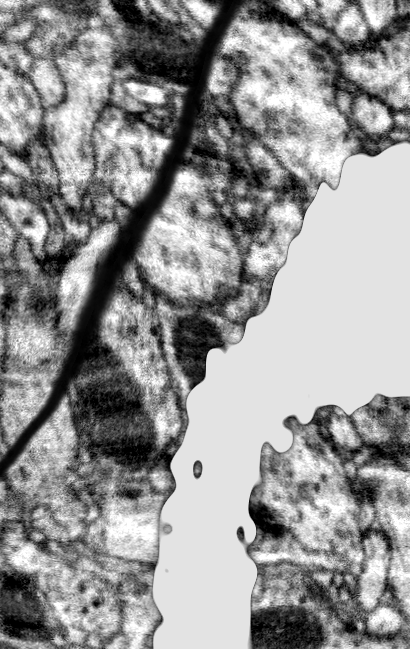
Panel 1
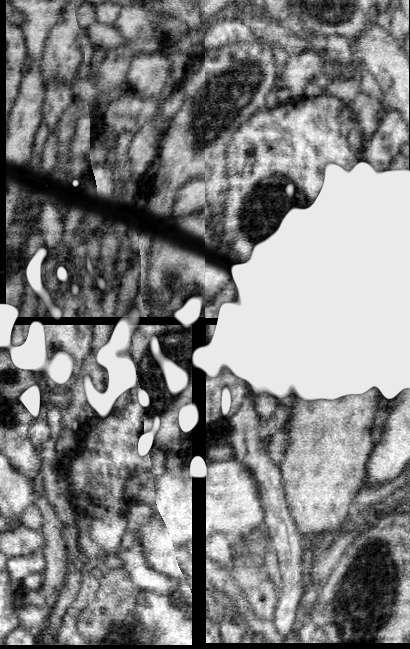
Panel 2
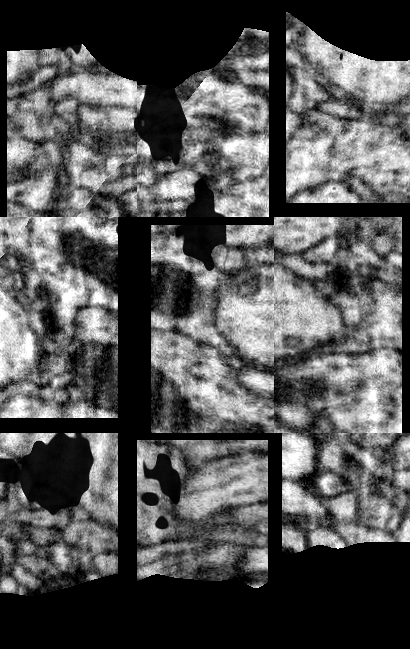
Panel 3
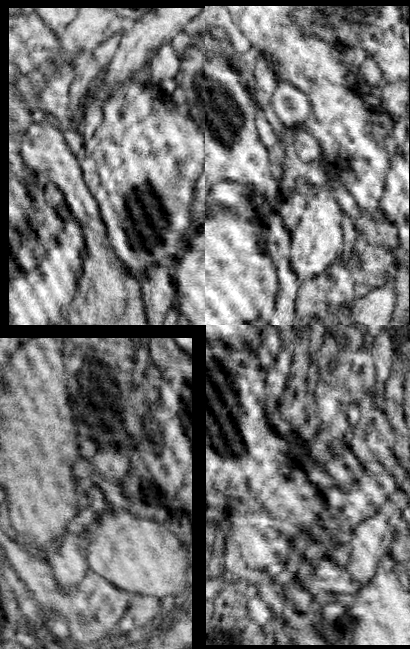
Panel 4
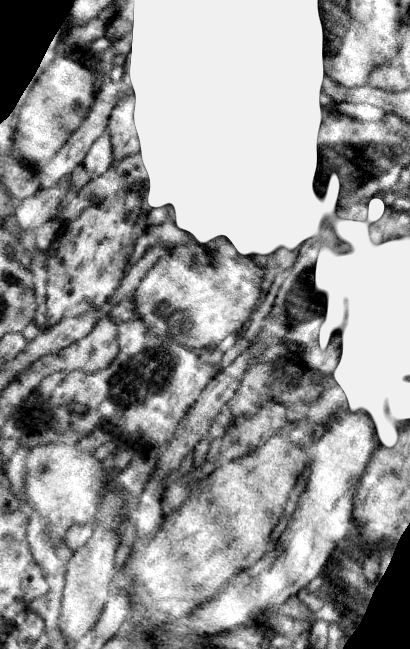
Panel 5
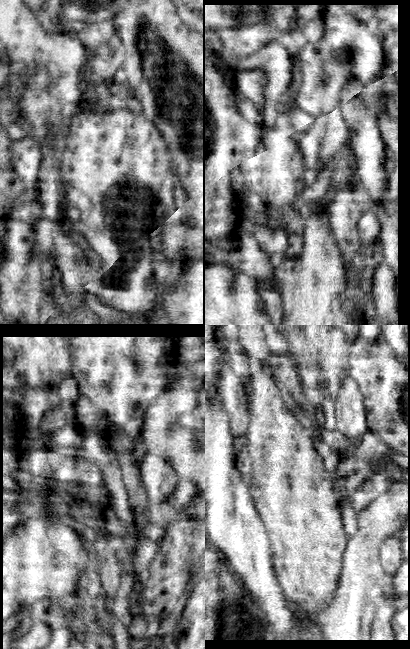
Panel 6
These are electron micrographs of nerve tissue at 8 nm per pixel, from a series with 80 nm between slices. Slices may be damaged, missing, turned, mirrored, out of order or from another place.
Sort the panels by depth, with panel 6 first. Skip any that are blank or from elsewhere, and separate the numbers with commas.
6, 5, 2, 4, 3, 1

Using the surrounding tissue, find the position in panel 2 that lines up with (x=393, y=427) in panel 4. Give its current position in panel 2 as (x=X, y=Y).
(x=0, y=376)

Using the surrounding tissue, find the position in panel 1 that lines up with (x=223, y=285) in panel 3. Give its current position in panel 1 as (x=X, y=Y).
(x=219, y=314)

